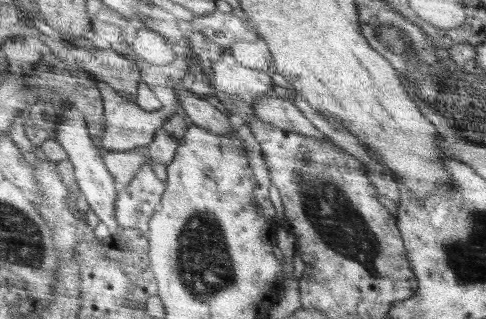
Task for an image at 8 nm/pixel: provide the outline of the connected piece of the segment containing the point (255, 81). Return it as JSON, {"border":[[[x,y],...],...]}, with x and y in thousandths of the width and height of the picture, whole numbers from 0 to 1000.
{"border":[[[459,163],[438,197],[436,248],[442,276],[455,288],[488,295],[510,313],[541,307],[562,292],[556,226],[521,219],[488,194],[471,163]]]}

